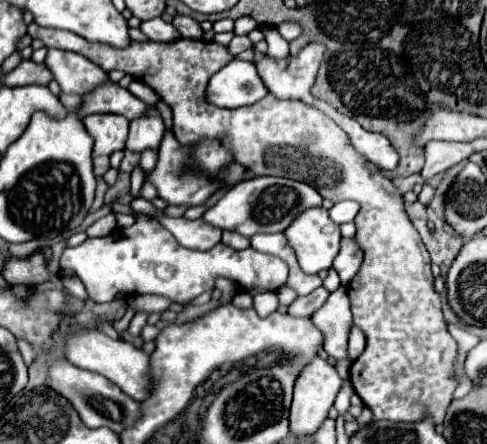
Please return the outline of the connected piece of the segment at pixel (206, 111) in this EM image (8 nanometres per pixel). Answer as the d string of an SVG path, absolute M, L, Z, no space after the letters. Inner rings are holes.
M34 21L28 25L28 35L32 39L36 37L42 39L46 47L80 53L88 57L90 61L94 61L106 73L112 69L122 69L124 73L130 73L136 79L144 81L148 87L152 87L160 95L162 101L170 105L174 113L172 131L182 145L194 143L200 137L220 137L220 141L224 141L224 145L228 145L236 153L238 163L242 163L246 169L254 171L256 175L278 175L278 177L304 181L316 187L316 191L320 193L334 193L334 199L358 201L360 213L356 215L354 241L360 245L364 253L364 261L346 289L348 289L348 297L352 305L354 325L362 329L366 335L366 349L362 357L358 357L352 363L350 381L356 389L356 395L372 411L375 421L414 423L426 417L432 417L436 425L444 421L446 409L452 403L452 395L456 389L454 359L456 359L458 345L448 333L446 323L442 319L440 295L434 291L434 275L430 273L430 255L424 243L420 241L420 235L416 233L414 225L410 223L404 211L402 195L396 191L392 181L378 175L380 169L376 165L366 163L364 157L352 151L352 147L348 145L348 137L344 135L344 131L340 131L340 127L332 119L328 119L318 109L304 105L302 101L280 101L272 95L266 95L254 105L238 107L238 109L220 109L220 107L206 103L208 79L232 61L232 55L226 51L226 47L214 41L204 41L204 39L200 41L198 39L176 39L170 43L132 41L128 49L112 49L108 45L96 45L96 43L84 41L84 37L72 31L40 27Z

